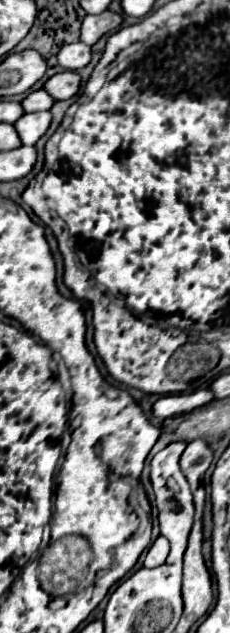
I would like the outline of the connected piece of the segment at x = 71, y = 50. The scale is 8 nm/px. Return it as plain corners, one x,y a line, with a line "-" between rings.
70,43
58,53
58,63
64,69
78,71
90,63
90,47
86,43

